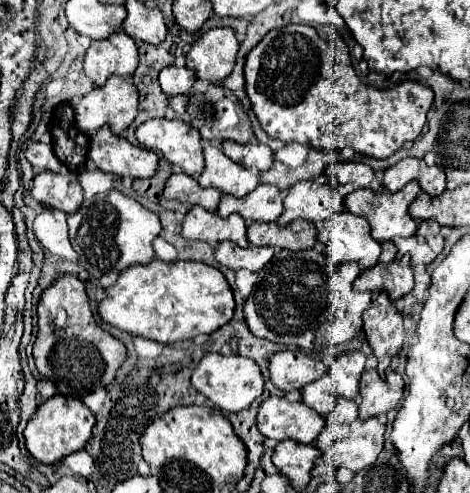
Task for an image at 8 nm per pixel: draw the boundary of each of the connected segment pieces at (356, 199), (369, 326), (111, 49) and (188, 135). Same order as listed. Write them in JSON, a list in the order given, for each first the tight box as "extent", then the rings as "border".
[{"extent":[345,181,419,243],"border":[[[409,181],[399,193],[375,193],[371,189],[357,189],[353,193],[349,193],[345,197],[345,209],[349,213],[367,217],[369,225],[371,225],[371,233],[375,237],[375,241],[383,243],[389,241],[393,237],[411,237],[417,231],[417,223],[415,219],[409,215],[409,203],[419,195],[419,183],[417,181]]]},{"extent":[363,293,405,373],"border":[[[379,293],[373,299],[371,307],[363,313],[363,321],[365,321],[363,331],[373,349],[373,355],[379,361],[377,371],[385,373],[391,359],[397,357],[405,343],[403,315],[391,303],[387,293]]]},{"extent":[85,31,137,87],"border":[[[119,31],[109,39],[93,41],[85,55],[85,75],[97,85],[103,87],[111,75],[131,77],[137,69],[137,45],[135,41]]]},{"extent":[137,119,205,177],"border":[[[149,119],[137,129],[137,141],[149,151],[161,151],[171,165],[179,165],[191,177],[199,177],[205,167],[201,135],[185,121]]]}]

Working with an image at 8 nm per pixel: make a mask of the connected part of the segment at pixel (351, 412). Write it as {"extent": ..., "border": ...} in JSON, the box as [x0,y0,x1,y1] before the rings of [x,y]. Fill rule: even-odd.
{"extent":[315,399,385,473],"border":[[[339,399],[335,401],[335,409],[325,417],[325,426],[315,441],[318,449],[325,455],[331,455],[331,467],[347,467],[353,473],[369,467],[375,463],[377,455],[383,451],[383,433],[385,425],[381,425],[375,417],[373,419],[359,419],[357,415],[357,403],[351,399]]]}

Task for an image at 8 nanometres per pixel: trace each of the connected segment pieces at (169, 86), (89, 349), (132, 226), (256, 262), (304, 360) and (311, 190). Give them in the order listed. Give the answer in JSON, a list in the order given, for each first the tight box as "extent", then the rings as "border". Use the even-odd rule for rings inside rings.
[{"extent":[159,65,197,97],"border":[[[173,65],[173,67],[165,67],[163,73],[159,73],[159,83],[167,97],[175,97],[175,95],[189,91],[191,85],[195,83],[195,79],[197,79],[197,75],[187,67]]]},{"extent":[33,275,127,397],"border":[[[61,275],[49,289],[43,291],[41,295],[41,301],[37,305],[37,315],[39,315],[39,331],[37,331],[37,339],[35,339],[35,345],[33,345],[33,357],[35,357],[35,365],[37,365],[37,371],[43,379],[49,379],[55,383],[57,387],[57,395],[65,395],[65,397],[85,397],[89,393],[93,393],[95,389],[99,387],[109,387],[119,371],[119,367],[125,363],[127,359],[127,351],[125,351],[125,345],[111,337],[107,331],[103,331],[95,319],[93,319],[93,313],[91,313],[91,307],[89,307],[89,299],[87,299],[87,293],[85,293],[85,285],[73,277],[73,275]],[[59,311],[65,311],[65,325],[63,327],[57,327],[55,325],[55,317]]]},{"extent":[67,189,161,279],"border":[[[117,189],[85,199],[79,211],[69,215],[67,223],[71,245],[79,253],[79,265],[97,279],[105,273],[121,273],[131,265],[143,265],[155,259],[151,243],[161,231],[159,217]]]},{"extent":[215,241,273,271],"border":[[[223,241],[219,243],[219,247],[215,249],[215,259],[233,269],[247,269],[247,271],[261,271],[273,257],[273,249],[271,247],[239,247],[233,241]]]},{"extent":[269,351,327,391],"border":[[[281,351],[269,359],[269,373],[275,387],[289,391],[321,379],[327,367],[319,359],[311,359],[297,351]]]},{"extent":[279,181,337,225],"border":[[[299,181],[289,187],[285,199],[285,211],[279,217],[279,225],[289,225],[295,219],[305,221],[325,221],[337,213],[335,191],[329,185],[319,185],[315,181]]]}]

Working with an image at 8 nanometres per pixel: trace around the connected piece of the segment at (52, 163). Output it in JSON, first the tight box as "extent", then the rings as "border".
{"extent":[25,143,61,173],"border":[[[29,143],[25,155],[27,155],[27,161],[29,161],[33,167],[39,167],[41,171],[53,171],[53,173],[59,173],[59,169],[61,169],[61,161],[55,157],[51,145]]]}

